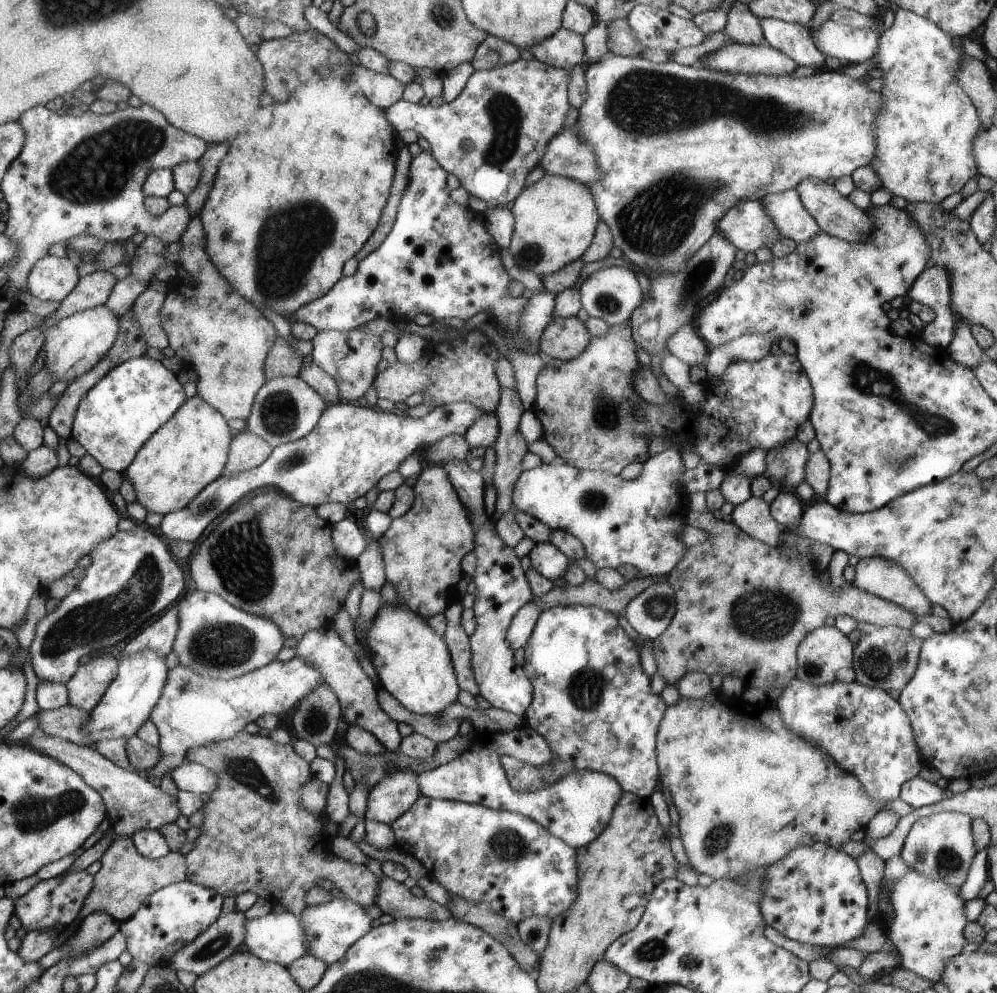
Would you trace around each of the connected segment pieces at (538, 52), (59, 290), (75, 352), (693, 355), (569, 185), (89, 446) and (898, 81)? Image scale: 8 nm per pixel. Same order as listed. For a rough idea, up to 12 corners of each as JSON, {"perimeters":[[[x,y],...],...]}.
{"perimeters":[[[563,28],[530,47],[550,67],[585,59],[582,35]],[[44,256],[29,275],[29,292],[62,302],[77,288],[78,266]],[[105,305],[46,330],[43,368],[72,383],[115,344]],[[686,326],[670,336],[666,350],[689,368],[707,352]],[[543,175],[509,205],[513,262],[579,259],[599,224],[587,185]],[[147,355],[80,402],[72,436],[123,473],[186,397]],[[905,9],[881,30],[869,165],[938,203],[978,171],[965,54]]]}

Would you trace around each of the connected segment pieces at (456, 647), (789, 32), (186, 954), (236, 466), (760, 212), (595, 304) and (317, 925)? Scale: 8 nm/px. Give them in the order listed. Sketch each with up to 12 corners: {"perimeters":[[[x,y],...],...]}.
{"perimeters":[[[459,603],[444,610],[442,637],[455,681],[475,696],[470,642],[459,623]],[[759,20],[765,44],[796,66],[820,70],[826,56],[807,27]],[[242,912],[221,913],[165,966],[209,970],[244,939]],[[251,431],[234,432],[222,474],[265,461],[273,448]],[[758,200],[739,201],[717,228],[746,253],[781,236]],[[600,267],[578,288],[588,316],[629,320],[641,288],[627,268]],[[345,896],[298,917],[306,954],[326,965],[371,928],[365,908]]]}

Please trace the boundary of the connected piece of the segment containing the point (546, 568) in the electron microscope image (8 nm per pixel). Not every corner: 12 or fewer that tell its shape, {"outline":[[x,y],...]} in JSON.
{"outline":[[548,540],[534,543],[528,557],[550,581],[570,563]]}

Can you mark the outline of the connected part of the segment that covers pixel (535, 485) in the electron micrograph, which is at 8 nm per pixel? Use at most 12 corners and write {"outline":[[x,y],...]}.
{"outline":[[675,448],[641,475],[541,463],[510,499],[597,569],[666,576],[686,553]]}

